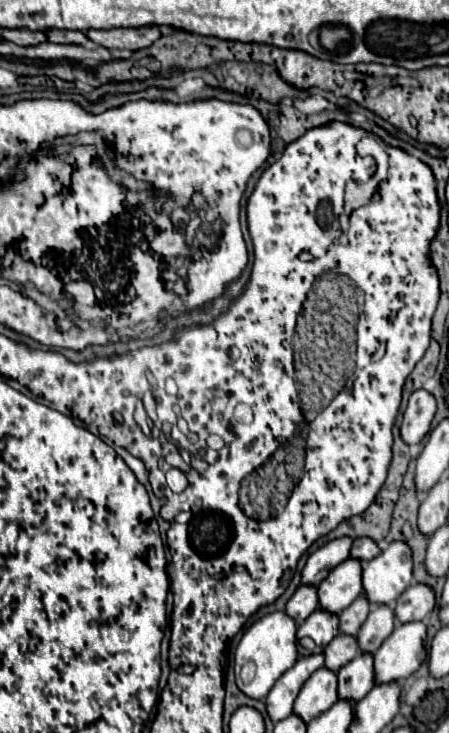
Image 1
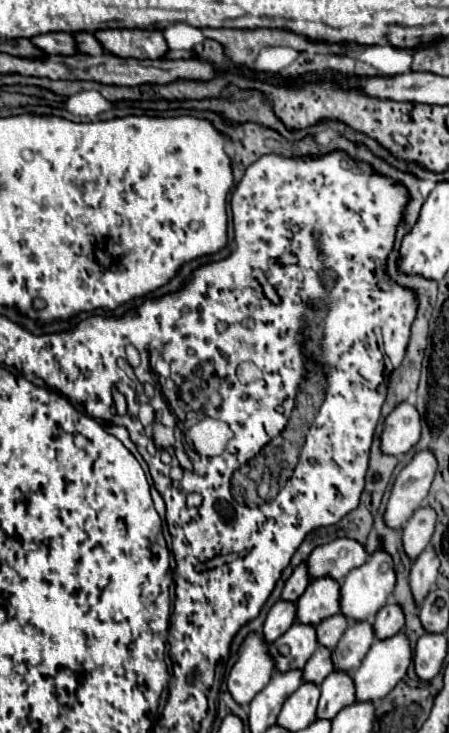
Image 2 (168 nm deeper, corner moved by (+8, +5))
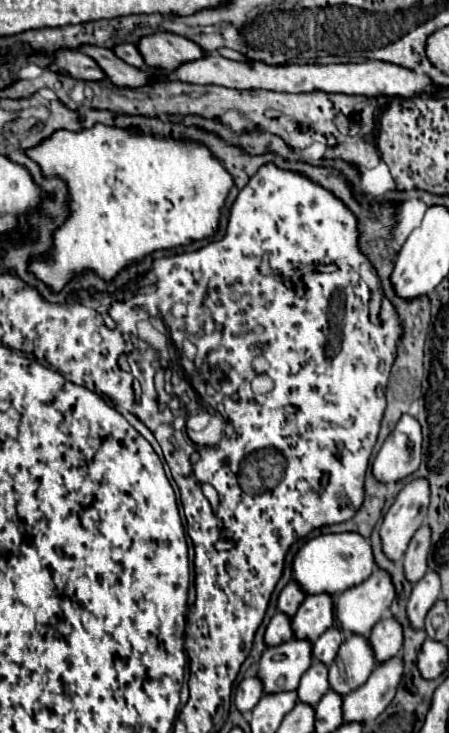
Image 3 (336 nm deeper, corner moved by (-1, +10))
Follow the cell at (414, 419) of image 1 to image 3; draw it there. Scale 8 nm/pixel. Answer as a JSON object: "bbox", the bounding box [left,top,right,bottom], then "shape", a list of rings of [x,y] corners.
{"bbox":[371,416,421,484],"shape":[[[403,416],[371,466],[373,478],[381,484],[399,482],[411,476],[421,462],[421,426],[415,418]]]}

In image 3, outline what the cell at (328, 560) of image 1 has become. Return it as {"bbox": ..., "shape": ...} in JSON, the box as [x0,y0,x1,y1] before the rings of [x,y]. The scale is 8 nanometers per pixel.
{"bbox":[277,582,305,618],"shape":[[[289,582],[289,584],[283,588],[283,592],[279,594],[277,608],[291,618],[291,616],[297,612],[299,604],[303,602],[303,598],[305,598],[305,594],[303,594],[301,588],[297,586],[297,582]]]}

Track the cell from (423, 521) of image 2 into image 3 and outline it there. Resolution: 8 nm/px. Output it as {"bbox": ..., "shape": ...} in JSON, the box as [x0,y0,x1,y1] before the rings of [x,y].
{"bbox":[403,526,431,584],"shape":[[[423,526],[413,536],[413,540],[405,552],[405,558],[403,558],[403,574],[411,584],[417,584],[427,572],[429,544],[431,544],[431,530]]]}

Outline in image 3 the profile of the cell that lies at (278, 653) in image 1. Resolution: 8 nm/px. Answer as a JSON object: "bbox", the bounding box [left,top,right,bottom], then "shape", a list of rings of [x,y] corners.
{"bbox":[235,678,263,714],"shape":[[[247,678],[237,686],[235,692],[235,706],[241,714],[251,712],[255,708],[255,704],[261,700],[263,696],[263,686],[257,678]]]}

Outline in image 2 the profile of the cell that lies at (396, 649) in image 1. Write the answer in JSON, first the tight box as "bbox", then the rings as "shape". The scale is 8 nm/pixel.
{"bbox":[352,631,412,701],"shape":[[[400,631],[400,635],[392,635],[392,639],[384,639],[384,643],[376,639],[370,651],[366,653],[364,661],[360,663],[360,667],[352,673],[356,683],[356,701],[378,701],[384,695],[388,695],[394,689],[394,685],[406,675],[410,663],[412,663],[412,649],[408,635],[404,631]]]}

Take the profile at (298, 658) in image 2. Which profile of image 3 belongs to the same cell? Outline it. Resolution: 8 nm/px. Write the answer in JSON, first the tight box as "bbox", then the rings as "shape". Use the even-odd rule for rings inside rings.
{"bbox":[255,638,311,694],"shape":[[[293,638],[281,646],[267,648],[259,660],[255,676],[261,678],[265,694],[295,690],[311,662],[311,644],[307,640]],[[275,654],[283,654],[283,660],[275,662]]]}

